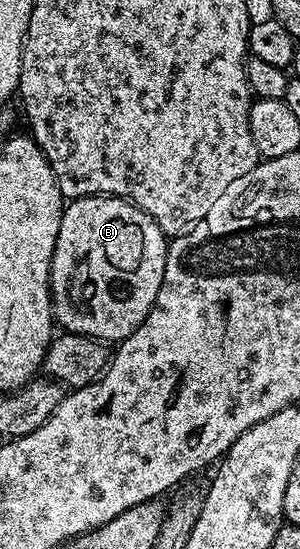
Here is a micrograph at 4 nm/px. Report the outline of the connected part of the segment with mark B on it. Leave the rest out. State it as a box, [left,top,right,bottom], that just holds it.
[49,196,168,341]

